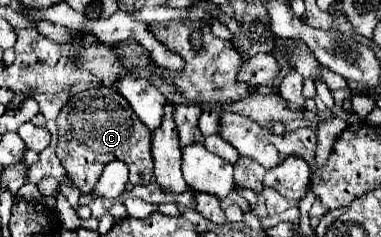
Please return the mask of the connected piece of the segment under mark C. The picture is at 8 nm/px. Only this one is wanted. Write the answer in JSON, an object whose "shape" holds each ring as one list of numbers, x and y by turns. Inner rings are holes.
{"shape":[[94,86,68,100,68,104,58,114,58,148,56,156,62,160,72,182,90,194,104,170,112,160,120,160,130,170,132,184,148,184,154,176,154,160,150,154,150,130,134,118,134,110,126,98,118,96,112,86]]}

